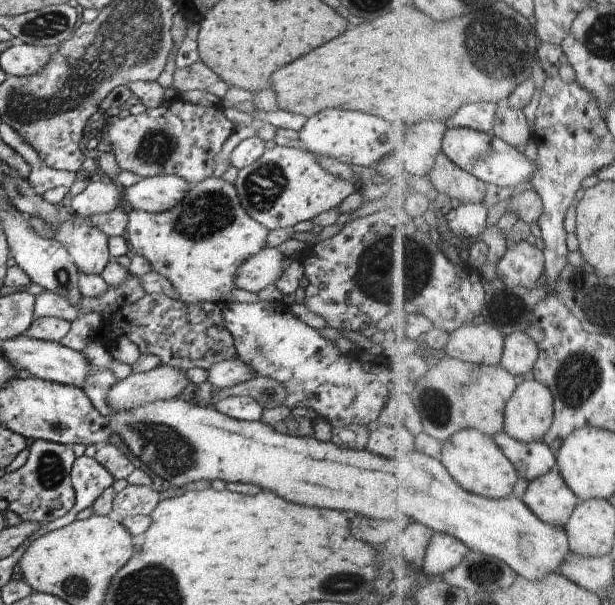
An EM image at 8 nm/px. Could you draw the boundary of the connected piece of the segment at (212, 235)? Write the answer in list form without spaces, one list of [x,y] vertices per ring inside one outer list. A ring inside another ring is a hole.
[[[209,177],[200,183],[192,186],[187,196],[182,200],[181,203],[175,205],[171,210],[165,211],[164,213],[152,213],[142,211],[141,209],[133,209],[128,214],[128,223],[126,228],[125,237],[128,240],[131,251],[139,256],[146,258],[152,266],[153,271],[157,271],[159,274],[166,276],[171,282],[174,288],[172,296],[175,299],[179,299],[185,304],[195,303],[215,303],[225,302],[227,298],[226,294],[230,293],[230,290],[235,288],[234,276],[236,275],[237,269],[241,263],[244,263],[250,256],[257,254],[263,247],[266,246],[267,235],[270,230],[265,228],[262,224],[259,224],[256,220],[253,220],[245,209],[241,206],[240,196],[232,184],[225,182],[222,178]]]

